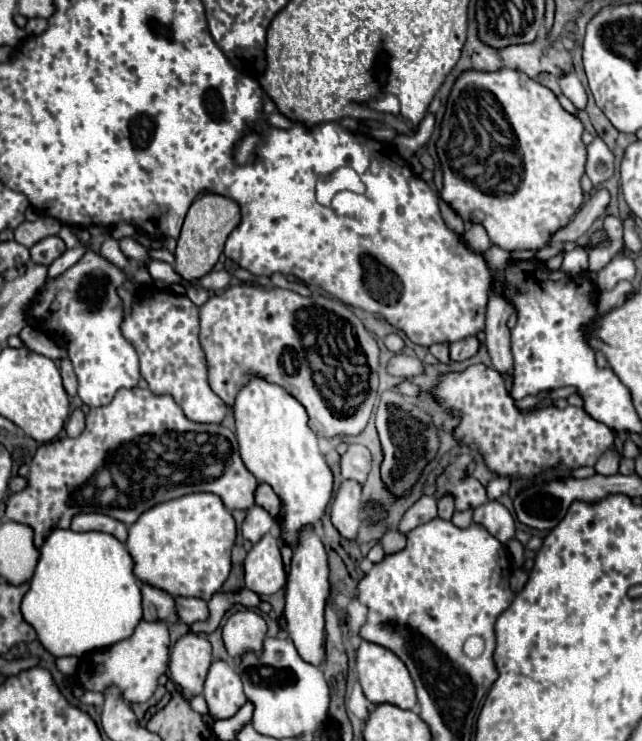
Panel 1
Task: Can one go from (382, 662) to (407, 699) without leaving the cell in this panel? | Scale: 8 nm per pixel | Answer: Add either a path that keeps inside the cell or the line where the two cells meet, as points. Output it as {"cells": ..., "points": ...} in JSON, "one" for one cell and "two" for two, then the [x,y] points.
{"cells":"one","points":[[395,668]]}

